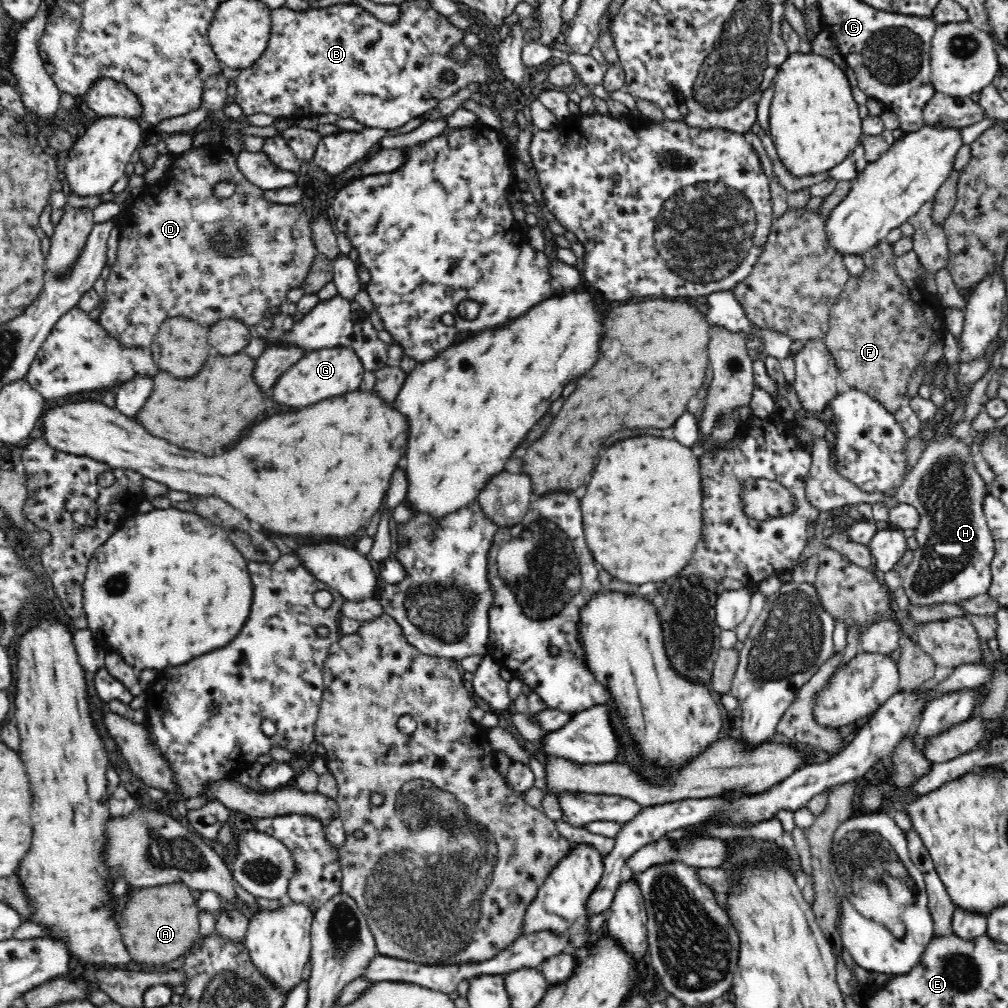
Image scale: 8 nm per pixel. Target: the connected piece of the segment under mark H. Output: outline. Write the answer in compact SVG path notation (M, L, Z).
M952 434L947 440L929 441L922 458L907 474L903 483L894 490L894 498L898 502L908 504L918 511L918 526L915 528L915 537L918 542L914 550L912 562L907 565L903 574L903 586L909 600L914 604L954 603L956 600L969 599L989 592L992 584L992 571L990 568L995 555L995 542L991 530L982 511L983 496L986 496L986 480L976 472L968 445L954 439Z

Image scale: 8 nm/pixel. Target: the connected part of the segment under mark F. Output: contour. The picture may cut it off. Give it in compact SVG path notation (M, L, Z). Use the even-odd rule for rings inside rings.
M886 241L870 248L863 255L865 266L858 276L850 275L845 282L840 298L830 312L829 329L824 336L825 345L834 357L840 377L848 386L874 397L892 414L900 408L908 380L922 364L930 346L943 341L946 326L941 301L922 287L902 279L895 267L896 259L893 249Z

